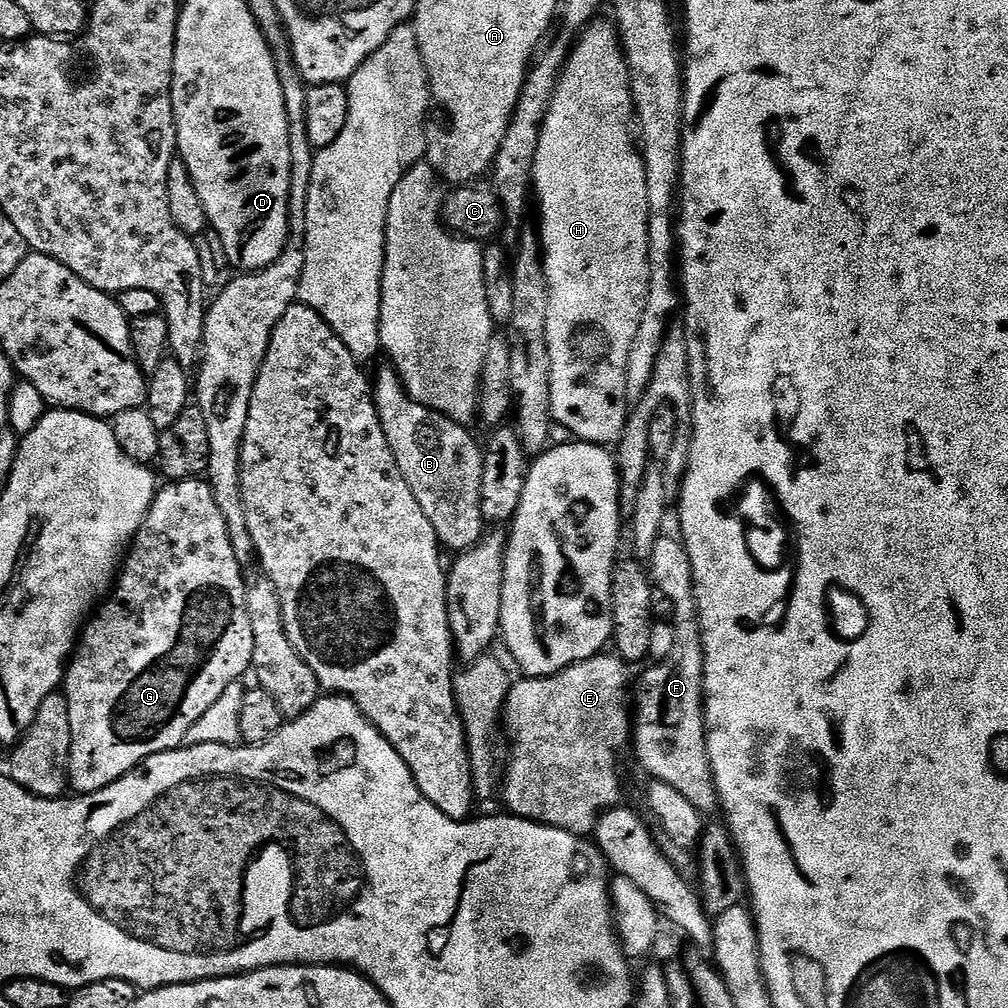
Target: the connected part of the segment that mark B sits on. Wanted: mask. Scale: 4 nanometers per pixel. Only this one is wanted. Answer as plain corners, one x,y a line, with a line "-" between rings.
390,364
374,380
373,396
383,434
414,498
426,513
445,549
468,551
486,532
481,488
484,455
468,427
417,402
405,390
398,370

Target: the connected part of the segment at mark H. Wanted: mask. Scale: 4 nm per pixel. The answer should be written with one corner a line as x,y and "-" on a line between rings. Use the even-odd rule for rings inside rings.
604,22
591,23
577,39
573,45
570,57
562,69
562,73
558,79
558,85
553,92
553,100
549,104
549,109
546,110
545,120
541,126
541,137
538,139
538,150
534,157
533,172
532,172
532,185
534,189
534,200
540,203
540,226
538,226
540,247
543,248
543,261
545,268
546,282
549,286
549,305
547,307
546,315
546,344
549,346
550,358
550,406
552,407
552,419
557,425
561,424
564,428
569,428
573,432
575,439
580,442
587,442
590,444
603,444
605,446
612,446
617,443
620,436
624,432
624,424
628,420
630,413
630,405
627,398
627,358
630,355
630,346
634,341
634,334
637,333
638,324
642,319
644,307
647,304
648,288
649,288
649,274
648,274
648,200
647,200
647,170
644,168
644,159
641,156
641,149
638,147
637,141
634,139
634,109
632,102
632,90
630,84
631,73
628,67
628,61
625,53
622,51
622,42
620,39
619,31
604,23

